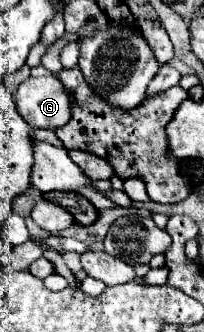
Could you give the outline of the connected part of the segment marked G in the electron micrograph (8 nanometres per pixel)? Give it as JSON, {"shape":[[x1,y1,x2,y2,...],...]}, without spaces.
{"shape":[[58,76,28,78,18,86,16,104,20,116,32,128,62,128,72,118,72,102]]}

